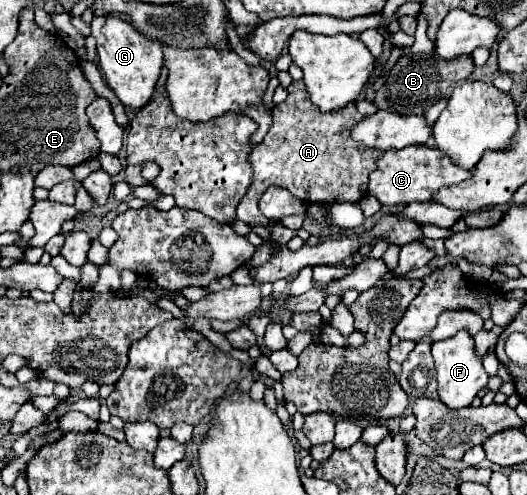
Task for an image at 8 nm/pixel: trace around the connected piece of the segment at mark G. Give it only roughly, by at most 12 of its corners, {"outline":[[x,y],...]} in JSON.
{"outline":[[94,18],[98,66],[130,110],[144,108],[164,42]]}

